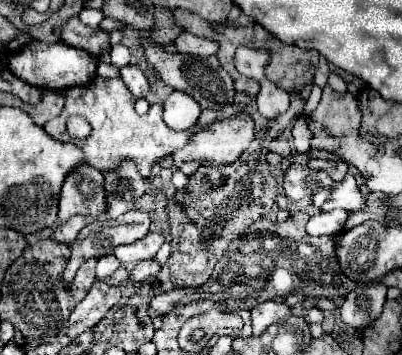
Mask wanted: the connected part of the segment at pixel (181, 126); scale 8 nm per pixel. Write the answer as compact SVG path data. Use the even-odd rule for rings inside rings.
M173 90L163 102L163 120L173 130L187 130L201 114L201 106L195 98L181 90Z

